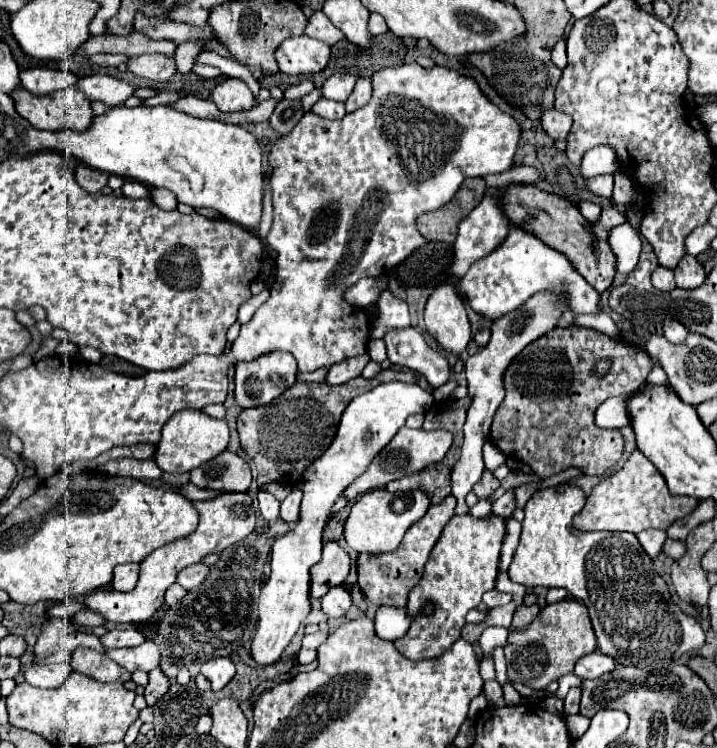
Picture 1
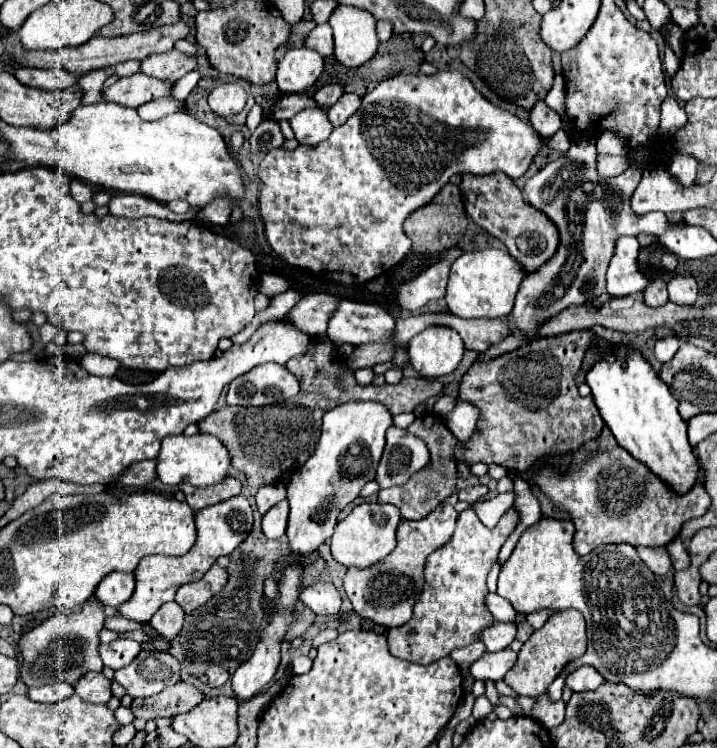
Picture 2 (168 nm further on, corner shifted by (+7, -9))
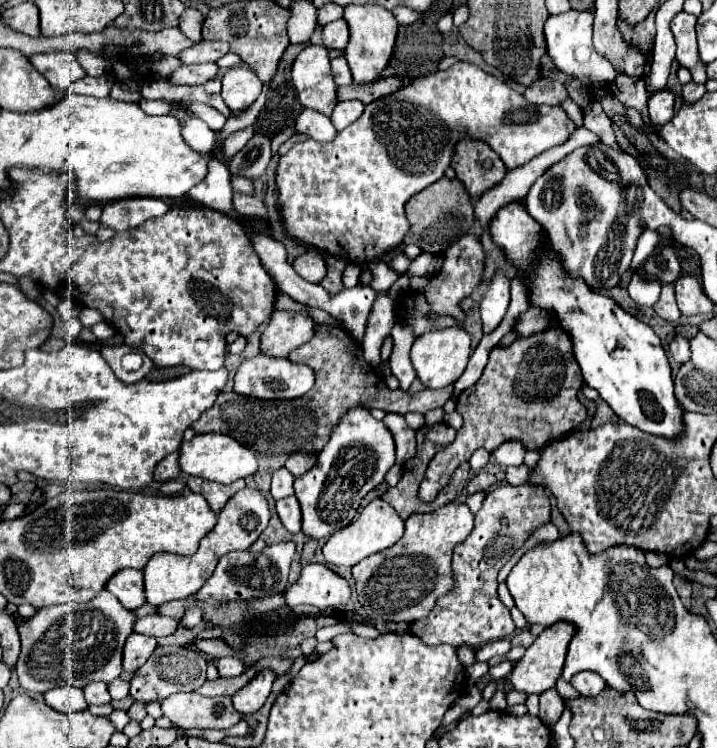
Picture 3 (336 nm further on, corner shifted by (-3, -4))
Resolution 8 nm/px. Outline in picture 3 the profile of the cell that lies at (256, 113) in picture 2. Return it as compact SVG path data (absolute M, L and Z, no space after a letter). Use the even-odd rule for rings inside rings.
M256 122L251 126L231 134L224 142L223 155L226 159L231 159L247 144L248 140L254 135Z

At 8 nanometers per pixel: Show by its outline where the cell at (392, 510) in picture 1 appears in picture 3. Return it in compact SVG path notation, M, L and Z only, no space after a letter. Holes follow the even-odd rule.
M378 498L378 500L370 502L354 522L350 522L346 528L334 532L328 538L328 542L324 544L322 552L324 552L324 558L328 564L354 566L360 560L368 558L370 554L376 554L376 552L382 552L382 550L394 546L402 538L402 534L404 534L404 520L388 506L388 502Z

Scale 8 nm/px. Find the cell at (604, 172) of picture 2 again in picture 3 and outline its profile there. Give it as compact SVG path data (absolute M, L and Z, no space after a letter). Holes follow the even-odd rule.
M592 102L590 106L584 108L584 128L596 132L606 146L612 146L612 148L620 150L620 146L616 144L614 130L610 126L610 118L602 110L602 104L600 102Z

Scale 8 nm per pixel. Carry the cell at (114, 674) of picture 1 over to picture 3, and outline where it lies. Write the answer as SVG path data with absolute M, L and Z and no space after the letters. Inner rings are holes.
M92 682L84 688L84 696L88 704L108 704L110 702L110 694L108 694L108 686L104 682Z

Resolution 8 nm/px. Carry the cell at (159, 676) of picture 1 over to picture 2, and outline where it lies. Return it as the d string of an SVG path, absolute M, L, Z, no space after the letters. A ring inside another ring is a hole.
M176 683L166 687L158 695L152 697L138 697L132 703L132 711L140 719L158 719L158 717L174 717L180 713L190 711L204 699L202 691L188 683Z

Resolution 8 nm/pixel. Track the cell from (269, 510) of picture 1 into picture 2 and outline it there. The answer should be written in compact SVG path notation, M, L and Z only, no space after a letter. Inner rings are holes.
M272 483L272 485L262 487L256 493L256 507L258 507L260 515L266 515L266 511L270 507L274 507L276 503L280 503L282 499L286 499L286 487L284 487L284 483Z

